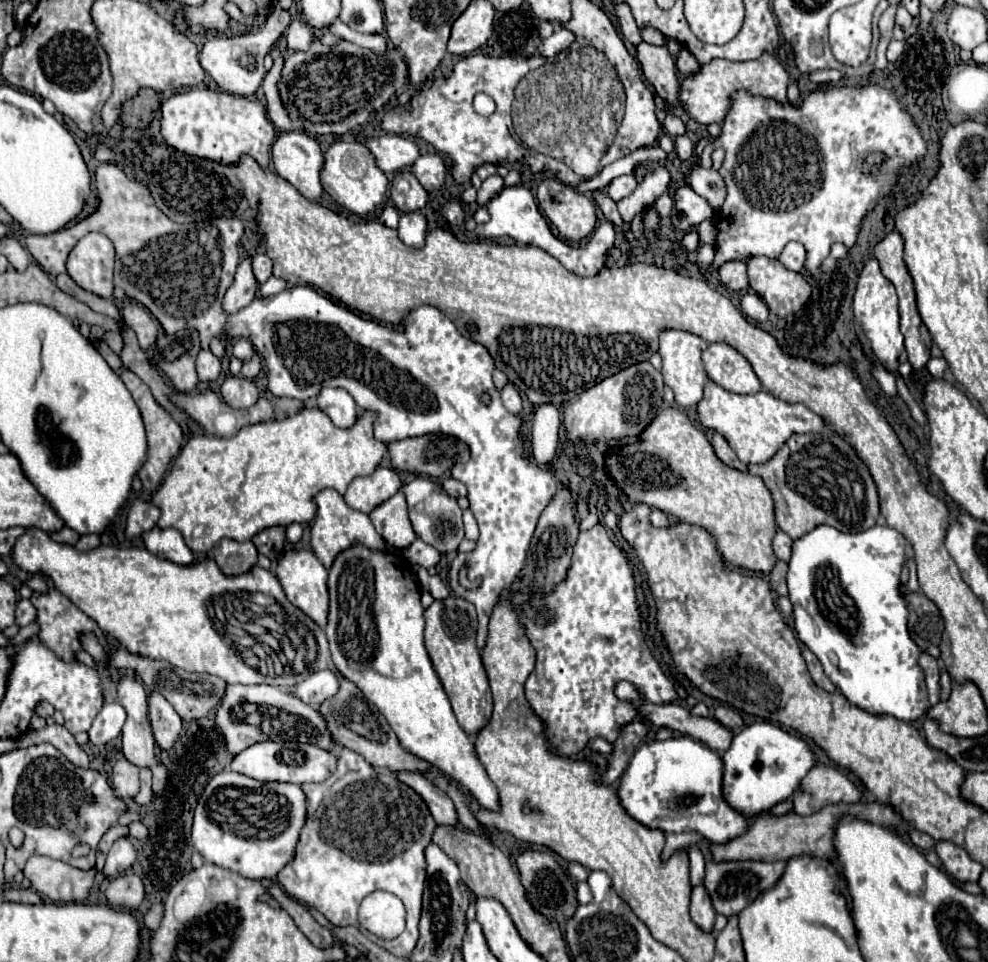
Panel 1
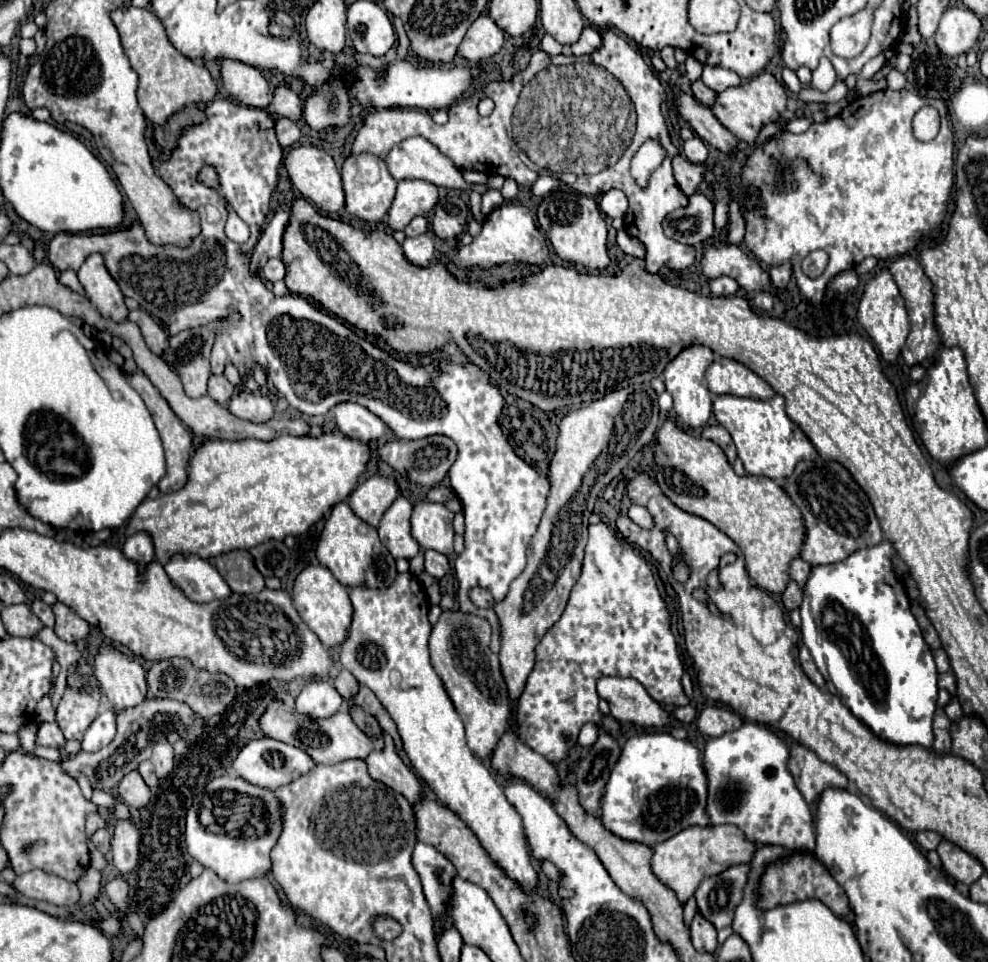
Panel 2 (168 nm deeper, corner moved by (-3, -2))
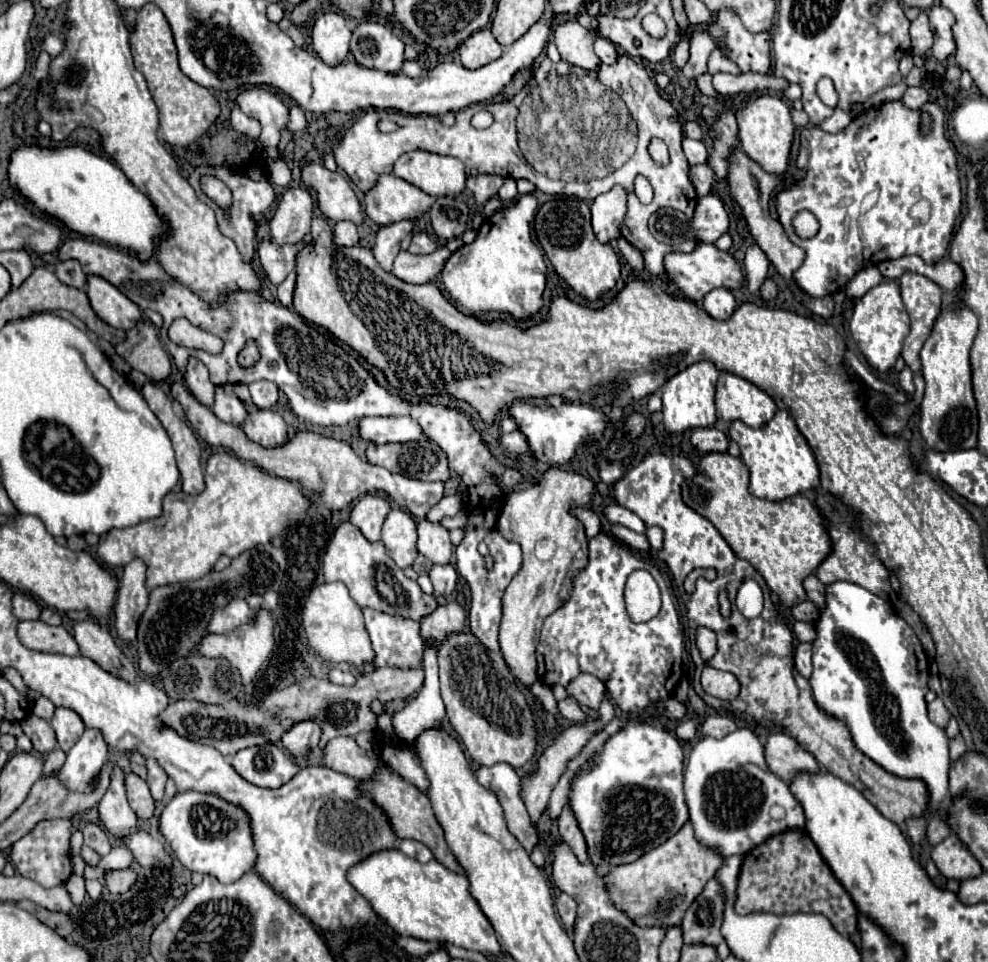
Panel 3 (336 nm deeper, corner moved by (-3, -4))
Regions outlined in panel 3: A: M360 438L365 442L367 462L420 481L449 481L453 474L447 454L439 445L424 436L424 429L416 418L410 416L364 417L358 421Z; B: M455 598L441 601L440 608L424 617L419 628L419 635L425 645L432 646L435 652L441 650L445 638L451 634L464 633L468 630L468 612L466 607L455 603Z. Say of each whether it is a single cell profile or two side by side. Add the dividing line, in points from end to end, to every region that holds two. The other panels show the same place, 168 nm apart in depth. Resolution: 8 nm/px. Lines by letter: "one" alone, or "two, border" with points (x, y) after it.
A: two, border (424, 437), (405, 442), (377, 443), (367, 441), (365, 443)
B: one

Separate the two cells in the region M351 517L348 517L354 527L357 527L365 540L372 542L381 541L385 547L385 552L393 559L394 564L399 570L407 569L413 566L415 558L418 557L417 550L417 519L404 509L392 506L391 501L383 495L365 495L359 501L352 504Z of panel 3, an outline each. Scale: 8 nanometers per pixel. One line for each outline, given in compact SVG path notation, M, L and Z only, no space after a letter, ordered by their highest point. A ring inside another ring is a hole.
M365 495L359 501L352 504L351 517L348 517L354 527L357 527L365 540L380 541L382 526L390 513L391 501L383 495Z
M392 506L382 526L380 541L401 571L413 566L418 557L416 522L410 513Z

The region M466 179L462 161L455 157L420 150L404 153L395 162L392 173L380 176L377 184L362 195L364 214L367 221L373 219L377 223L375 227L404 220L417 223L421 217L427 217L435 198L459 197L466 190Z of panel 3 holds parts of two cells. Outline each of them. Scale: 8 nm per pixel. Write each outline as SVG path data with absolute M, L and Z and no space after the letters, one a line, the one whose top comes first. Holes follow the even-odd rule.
M413 151L401 155L392 174L434 198L459 197L466 190L467 174L455 157Z
M392 173L380 176L377 184L362 195L364 214L367 221L373 219L377 223L375 227L404 220L417 223L421 217L427 217L434 200L434 197Z

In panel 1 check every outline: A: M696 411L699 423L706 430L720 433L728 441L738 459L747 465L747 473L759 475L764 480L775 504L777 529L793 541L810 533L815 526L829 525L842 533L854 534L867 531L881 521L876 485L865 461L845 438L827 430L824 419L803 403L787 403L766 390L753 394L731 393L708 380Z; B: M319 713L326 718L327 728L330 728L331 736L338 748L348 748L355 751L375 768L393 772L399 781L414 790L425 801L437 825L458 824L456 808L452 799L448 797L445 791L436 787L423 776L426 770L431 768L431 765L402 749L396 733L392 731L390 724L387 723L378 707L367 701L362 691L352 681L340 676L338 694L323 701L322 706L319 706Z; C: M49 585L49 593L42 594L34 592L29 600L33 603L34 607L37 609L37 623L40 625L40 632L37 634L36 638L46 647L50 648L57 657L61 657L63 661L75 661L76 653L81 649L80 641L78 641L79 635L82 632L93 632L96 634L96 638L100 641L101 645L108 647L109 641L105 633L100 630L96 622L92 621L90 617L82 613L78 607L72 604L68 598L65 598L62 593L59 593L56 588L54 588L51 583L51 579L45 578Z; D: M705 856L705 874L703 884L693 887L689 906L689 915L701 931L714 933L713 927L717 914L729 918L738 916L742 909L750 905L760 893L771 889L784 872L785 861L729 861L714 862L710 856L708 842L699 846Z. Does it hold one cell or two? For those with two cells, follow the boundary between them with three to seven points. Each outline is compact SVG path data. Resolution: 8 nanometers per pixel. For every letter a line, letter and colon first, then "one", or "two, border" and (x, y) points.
A: two, border (825, 429), (816, 433), (795, 433), (767, 461), (761, 464), (750, 463), (747, 466)
B: two, border (393, 772), (396, 770), (412, 770), (419, 771), (422, 774)
C: one
D: two, border (703, 883), (713, 909), (717, 913)

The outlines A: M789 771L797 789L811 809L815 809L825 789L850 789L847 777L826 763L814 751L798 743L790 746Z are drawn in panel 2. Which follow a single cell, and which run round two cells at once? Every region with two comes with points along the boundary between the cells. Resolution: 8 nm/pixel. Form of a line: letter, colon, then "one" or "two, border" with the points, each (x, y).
A: one

